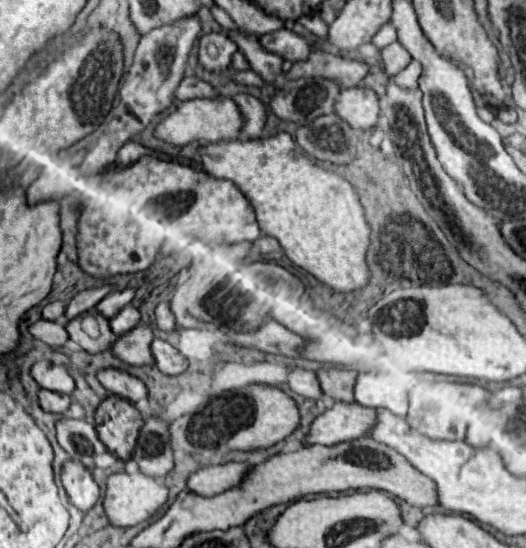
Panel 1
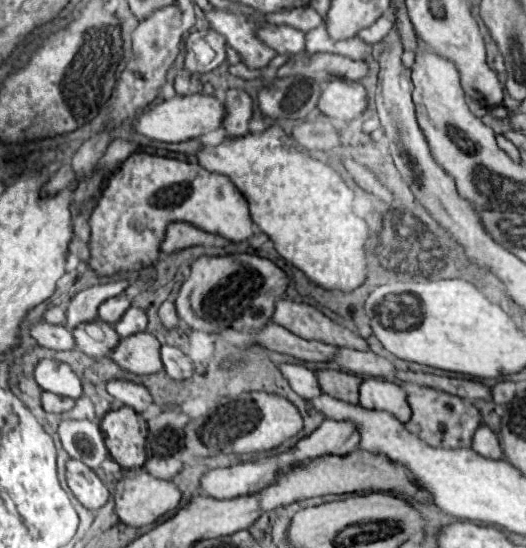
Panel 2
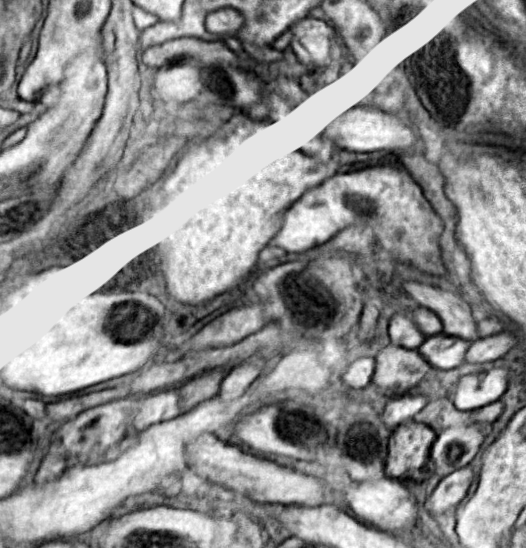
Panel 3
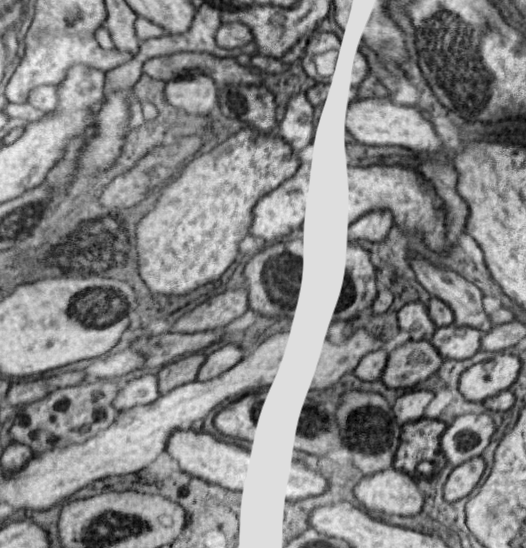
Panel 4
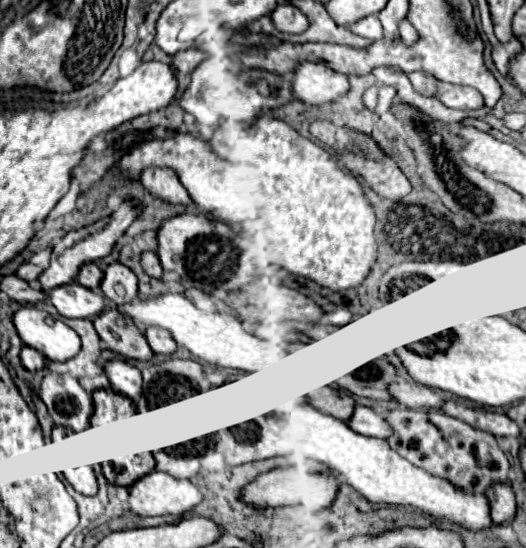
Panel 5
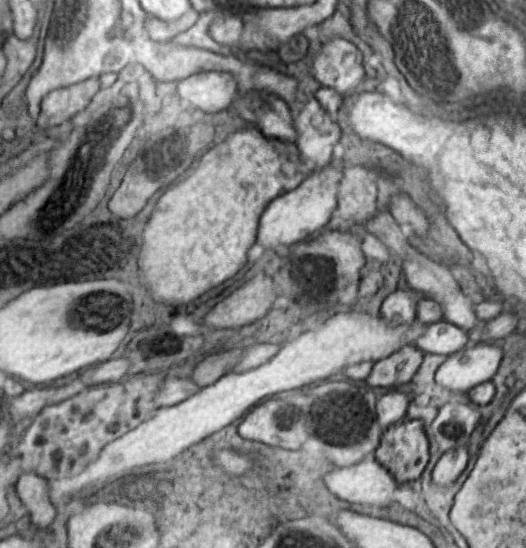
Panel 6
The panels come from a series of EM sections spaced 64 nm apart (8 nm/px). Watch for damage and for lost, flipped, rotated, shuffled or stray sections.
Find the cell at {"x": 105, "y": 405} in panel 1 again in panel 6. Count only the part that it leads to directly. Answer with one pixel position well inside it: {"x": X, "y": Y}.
{"x": 404, "y": 453}

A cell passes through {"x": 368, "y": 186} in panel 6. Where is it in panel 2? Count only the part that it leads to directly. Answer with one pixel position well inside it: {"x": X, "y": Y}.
{"x": 179, "y": 236}

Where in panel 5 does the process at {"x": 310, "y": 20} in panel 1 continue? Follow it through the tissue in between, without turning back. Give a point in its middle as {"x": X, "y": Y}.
{"x": 232, "y": 5}

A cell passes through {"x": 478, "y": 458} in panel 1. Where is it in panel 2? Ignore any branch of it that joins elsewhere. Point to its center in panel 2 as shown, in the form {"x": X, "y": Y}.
{"x": 461, "y": 483}

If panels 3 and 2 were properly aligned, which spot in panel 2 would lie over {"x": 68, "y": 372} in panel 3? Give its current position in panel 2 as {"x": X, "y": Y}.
{"x": 471, "y": 356}

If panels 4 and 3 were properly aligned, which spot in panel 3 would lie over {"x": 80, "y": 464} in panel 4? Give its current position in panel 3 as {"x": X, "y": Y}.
{"x": 111, "y": 482}

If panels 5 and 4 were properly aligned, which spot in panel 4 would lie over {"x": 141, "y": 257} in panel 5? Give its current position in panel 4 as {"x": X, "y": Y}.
{"x": 396, "y": 288}

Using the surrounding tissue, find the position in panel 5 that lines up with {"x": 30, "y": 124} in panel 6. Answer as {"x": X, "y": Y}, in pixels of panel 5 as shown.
{"x": 492, "y": 117}

